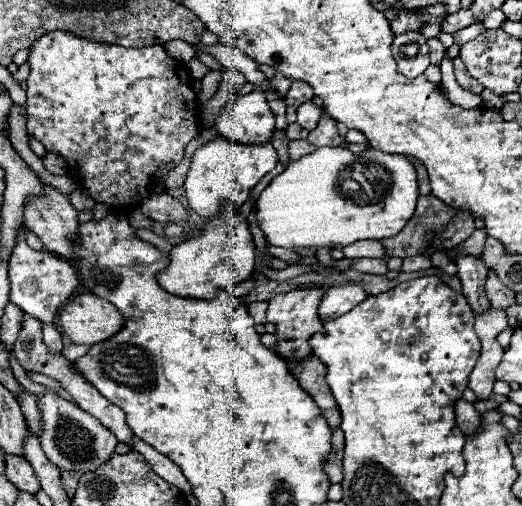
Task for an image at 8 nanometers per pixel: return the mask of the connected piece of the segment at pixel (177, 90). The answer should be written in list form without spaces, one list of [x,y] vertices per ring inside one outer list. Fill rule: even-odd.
[[[55,30],[55,32],[45,32],[31,48],[29,48],[29,58],[27,64],[31,68],[29,78],[27,78],[27,130],[29,134],[33,134],[45,148],[47,152],[55,152],[59,156],[63,156],[67,160],[67,168],[69,174],[77,180],[81,180],[81,186],[87,188],[87,192],[91,194],[91,198],[95,202],[103,202],[107,204],[113,212],[121,212],[121,214],[129,214],[137,208],[137,204],[149,196],[149,184],[151,178],[157,170],[157,166],[165,164],[165,162],[173,162],[179,164],[185,152],[185,144],[189,140],[195,138],[195,134],[199,132],[199,112],[197,112],[197,96],[193,90],[189,90],[189,86],[181,80],[179,76],[179,62],[175,58],[171,58],[163,46],[155,44],[155,46],[147,46],[147,48],[123,48],[117,44],[107,44],[107,42],[95,42],[89,38],[81,38],[75,36],[71,32],[63,32],[63,30]]]

